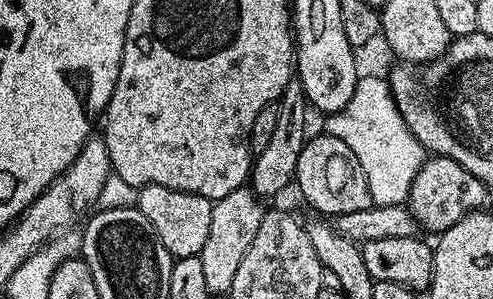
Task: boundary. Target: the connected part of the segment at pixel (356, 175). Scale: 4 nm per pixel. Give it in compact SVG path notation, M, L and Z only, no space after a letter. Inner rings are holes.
M319 132L305 142L296 163L295 186L302 196L319 212L320 215L335 218L339 213L372 207L370 187L363 174L359 160L341 138L335 138L326 132Z

